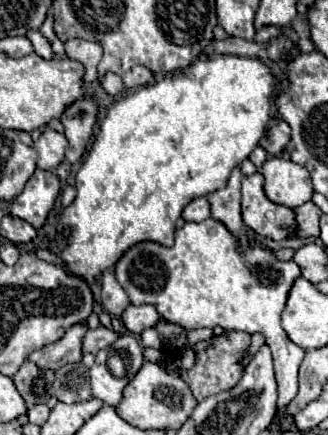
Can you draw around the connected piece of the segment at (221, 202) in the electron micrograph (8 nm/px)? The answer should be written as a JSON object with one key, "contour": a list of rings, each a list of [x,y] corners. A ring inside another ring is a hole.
{"contour":[[[234,168],[226,188],[208,194],[208,200],[212,206],[212,218],[222,220],[222,224],[226,224],[226,228],[230,228],[230,232],[234,232],[240,238],[242,246],[248,246],[248,244],[260,246],[256,240],[252,240],[246,234],[244,222],[240,216],[240,182],[242,182],[242,178],[244,178],[242,172],[238,168]]]}

